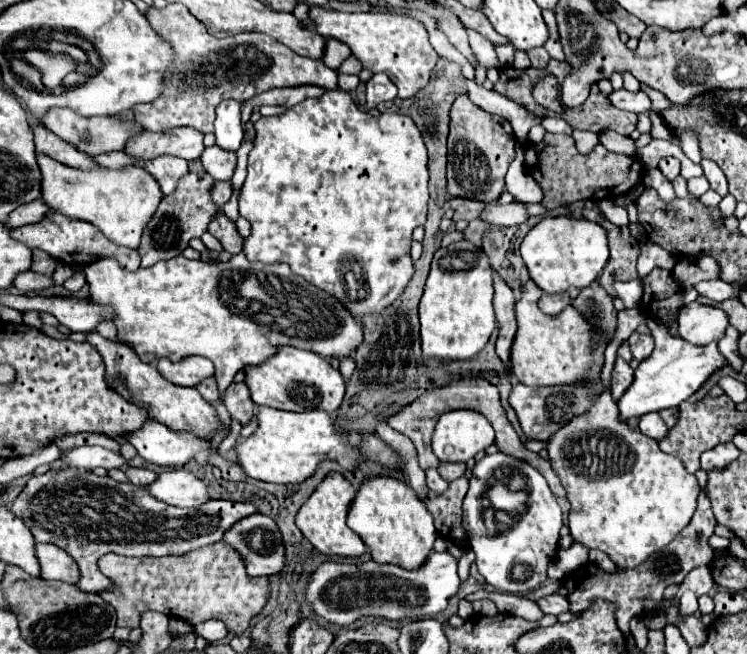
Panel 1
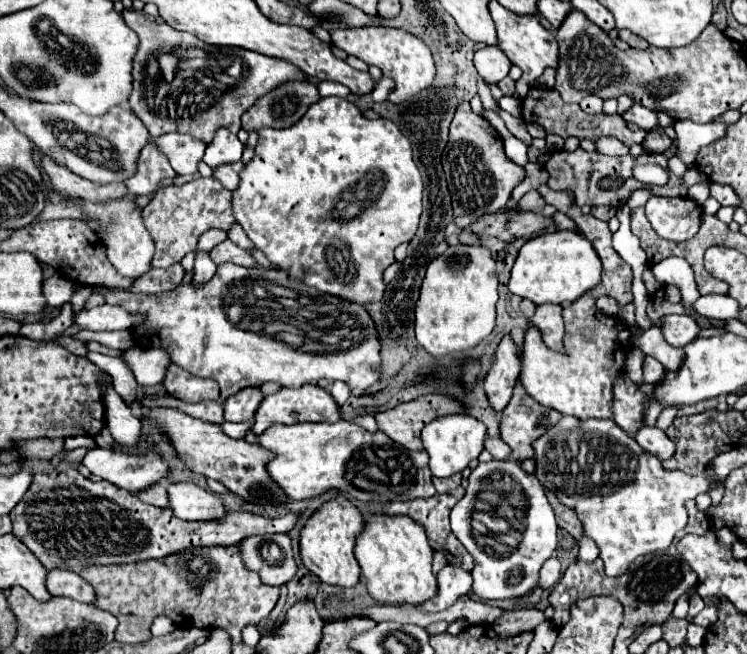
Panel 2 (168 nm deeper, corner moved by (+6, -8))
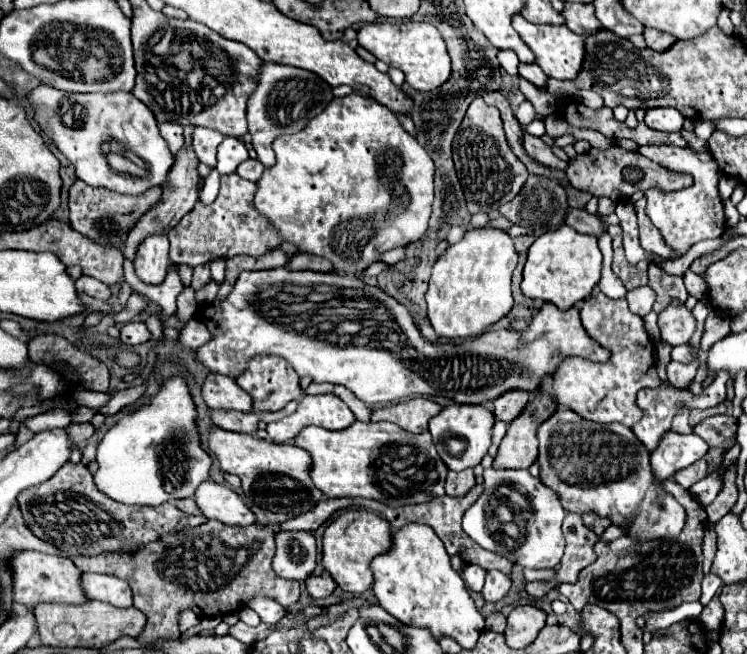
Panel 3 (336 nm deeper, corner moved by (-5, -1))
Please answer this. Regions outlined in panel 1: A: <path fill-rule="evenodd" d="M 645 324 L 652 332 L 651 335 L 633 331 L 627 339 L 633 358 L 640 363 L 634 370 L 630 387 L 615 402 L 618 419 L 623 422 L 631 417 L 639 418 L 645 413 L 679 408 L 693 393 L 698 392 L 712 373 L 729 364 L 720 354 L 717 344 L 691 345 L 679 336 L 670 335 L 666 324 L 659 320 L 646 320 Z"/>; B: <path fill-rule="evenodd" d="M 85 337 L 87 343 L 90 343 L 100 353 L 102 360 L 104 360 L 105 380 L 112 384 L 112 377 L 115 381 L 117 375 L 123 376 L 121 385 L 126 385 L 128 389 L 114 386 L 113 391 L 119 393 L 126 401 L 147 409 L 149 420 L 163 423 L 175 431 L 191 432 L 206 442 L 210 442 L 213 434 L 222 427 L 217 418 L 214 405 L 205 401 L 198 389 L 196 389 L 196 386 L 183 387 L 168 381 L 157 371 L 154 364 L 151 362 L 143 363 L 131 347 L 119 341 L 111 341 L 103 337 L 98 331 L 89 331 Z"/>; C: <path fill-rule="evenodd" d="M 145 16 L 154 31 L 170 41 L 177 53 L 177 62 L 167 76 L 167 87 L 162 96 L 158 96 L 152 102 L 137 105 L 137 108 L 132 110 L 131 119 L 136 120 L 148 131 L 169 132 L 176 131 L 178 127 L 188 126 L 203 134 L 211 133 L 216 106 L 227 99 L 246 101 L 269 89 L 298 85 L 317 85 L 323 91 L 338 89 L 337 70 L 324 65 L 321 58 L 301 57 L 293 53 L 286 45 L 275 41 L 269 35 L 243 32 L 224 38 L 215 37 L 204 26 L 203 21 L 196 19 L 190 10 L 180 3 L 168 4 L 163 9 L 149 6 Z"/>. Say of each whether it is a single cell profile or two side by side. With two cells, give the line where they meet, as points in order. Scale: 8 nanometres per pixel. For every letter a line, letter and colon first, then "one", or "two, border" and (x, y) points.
A: two, border (651, 335), (654, 342), (653, 349), (639, 361)
B: one
C: one

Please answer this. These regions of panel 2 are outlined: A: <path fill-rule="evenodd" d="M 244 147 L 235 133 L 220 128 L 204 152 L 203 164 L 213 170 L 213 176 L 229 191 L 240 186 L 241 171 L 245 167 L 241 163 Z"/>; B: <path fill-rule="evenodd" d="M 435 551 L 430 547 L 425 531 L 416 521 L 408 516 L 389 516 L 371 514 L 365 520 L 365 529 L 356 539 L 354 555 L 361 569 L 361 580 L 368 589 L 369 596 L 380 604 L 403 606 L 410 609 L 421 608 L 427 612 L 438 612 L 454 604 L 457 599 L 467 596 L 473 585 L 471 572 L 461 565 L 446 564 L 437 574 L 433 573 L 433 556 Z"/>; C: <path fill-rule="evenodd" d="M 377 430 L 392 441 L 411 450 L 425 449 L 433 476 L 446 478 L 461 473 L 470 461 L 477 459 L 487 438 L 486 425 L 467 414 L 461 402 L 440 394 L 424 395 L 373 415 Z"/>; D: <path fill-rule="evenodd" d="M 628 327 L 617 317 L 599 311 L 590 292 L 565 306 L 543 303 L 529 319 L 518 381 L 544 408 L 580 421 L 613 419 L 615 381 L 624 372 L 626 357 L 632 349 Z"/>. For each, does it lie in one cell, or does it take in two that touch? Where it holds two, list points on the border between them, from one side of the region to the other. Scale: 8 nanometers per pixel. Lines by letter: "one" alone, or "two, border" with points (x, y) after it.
A: two, border (240, 161), (221, 164), (213, 170)
B: two, border (437, 574), (436, 594), (419, 606)
C: two, border (466, 413), (445, 414), (428, 422), (420, 431), (420, 442), (423, 447)
D: two, border (563, 306), (563, 352), (547, 346), (543, 342), (540, 333), (531, 324), (529, 325)

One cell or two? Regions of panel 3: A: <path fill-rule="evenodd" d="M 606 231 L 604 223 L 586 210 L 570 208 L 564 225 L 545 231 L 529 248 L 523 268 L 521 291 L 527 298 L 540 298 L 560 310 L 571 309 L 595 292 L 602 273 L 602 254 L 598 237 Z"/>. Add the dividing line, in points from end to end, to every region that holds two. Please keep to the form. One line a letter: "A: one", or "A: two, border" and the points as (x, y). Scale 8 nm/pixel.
A: two, border (564, 225), (569, 225), (576, 231), (590, 233), (597, 237)

